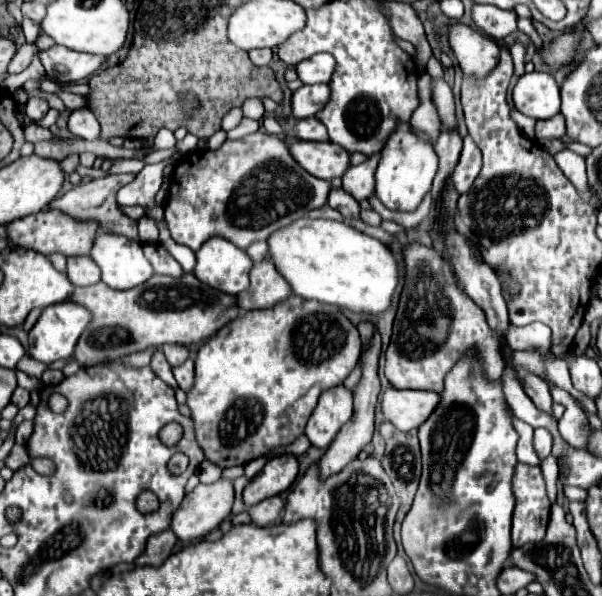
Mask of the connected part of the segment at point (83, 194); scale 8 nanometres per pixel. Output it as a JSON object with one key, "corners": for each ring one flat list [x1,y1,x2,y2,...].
{"corners":[[114,174,114,176,106,176,106,178,94,178,88,182,82,182,80,186,74,186,72,190,68,190,64,196,52,200,48,204,50,210,60,210,68,216,72,216,78,222,96,222,98,224,98,232,112,232,112,234,122,234,126,238,134,238,134,242,138,242,138,224,134,220,130,220,126,214,122,214,122,210,110,210,110,204,116,204,116,192,130,184,134,180,134,174]]}

